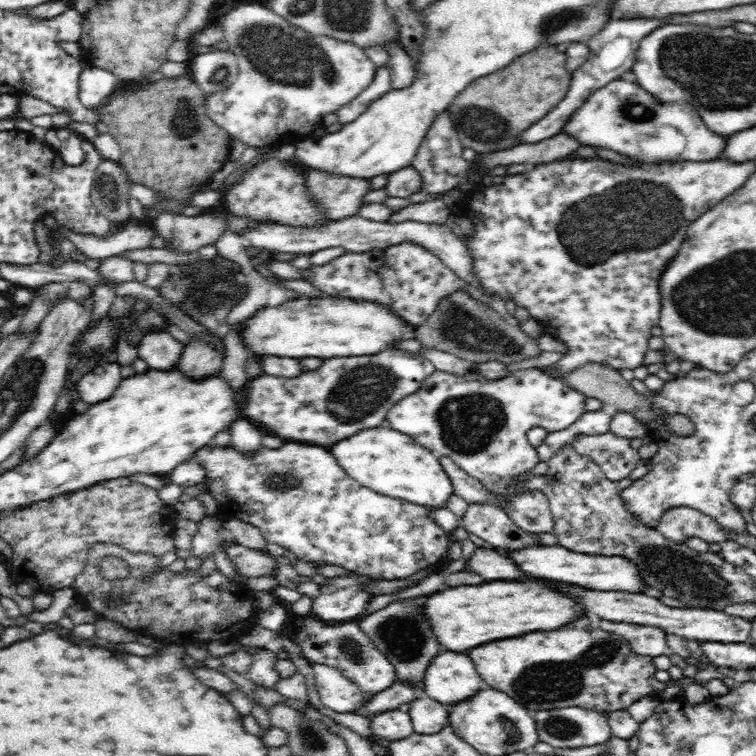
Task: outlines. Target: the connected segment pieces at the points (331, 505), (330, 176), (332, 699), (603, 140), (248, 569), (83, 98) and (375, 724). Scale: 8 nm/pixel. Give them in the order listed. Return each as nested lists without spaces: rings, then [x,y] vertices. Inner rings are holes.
[[[284,442],[280,448],[258,448],[250,453],[250,451],[237,450],[231,444],[229,446],[202,446],[198,451],[193,452],[193,458],[190,458],[198,463],[202,468],[205,468],[205,483],[202,484],[205,492],[216,501],[219,511],[214,517],[224,521],[227,520],[241,520],[246,524],[251,524],[254,528],[260,531],[266,542],[276,544],[276,546],[284,548],[290,554],[294,554],[297,560],[302,562],[310,562],[315,564],[317,568],[320,566],[338,566],[340,568],[348,569],[355,574],[365,576],[369,580],[402,580],[410,578],[414,574],[418,574],[420,570],[424,570],[430,564],[440,563],[448,550],[450,549],[451,538],[430,514],[437,510],[434,505],[410,504],[406,500],[398,500],[398,498],[390,498],[390,496],[382,496],[374,490],[364,488],[362,484],[358,484],[356,480],[352,480],[350,476],[346,476],[343,468],[338,466],[338,462],[334,460],[334,456],[326,450],[326,448],[318,448],[314,444],[298,444],[298,442]]]
[[[310,170],[310,195],[327,210],[332,220],[359,215],[362,198],[372,190],[369,178],[358,178],[326,170]]]
[[[311,663],[316,689],[324,706],[336,712],[352,712],[362,706],[364,696],[358,686],[339,670],[323,664]]]
[[[622,78],[592,93],[564,131],[574,134],[584,144],[604,146],[644,163],[711,161],[720,159],[728,146],[728,138],[712,132],[691,104],[662,102],[636,82]]]
[[[230,544],[225,552],[238,576],[260,578],[276,572],[277,560],[266,553],[260,553],[253,548],[242,547],[238,544]]]
[[[89,66],[80,74],[78,98],[86,108],[94,108],[122,85],[116,74]]]
[[[405,708],[382,712],[370,719],[369,724],[375,741],[394,742],[413,733],[413,726]]]

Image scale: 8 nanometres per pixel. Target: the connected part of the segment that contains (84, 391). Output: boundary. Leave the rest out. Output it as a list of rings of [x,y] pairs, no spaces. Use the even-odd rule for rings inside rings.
[[[118,364],[96,366],[86,375],[77,378],[75,385],[79,398],[90,405],[108,400],[114,394],[114,388],[122,380]]]

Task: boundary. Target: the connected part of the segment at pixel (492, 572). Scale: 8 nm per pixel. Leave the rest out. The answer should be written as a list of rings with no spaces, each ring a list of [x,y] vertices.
[[[490,547],[479,548],[478,551],[475,551],[475,556],[470,558],[468,568],[488,580],[496,580],[496,578],[506,578],[506,580],[534,579],[523,576],[501,550]]]

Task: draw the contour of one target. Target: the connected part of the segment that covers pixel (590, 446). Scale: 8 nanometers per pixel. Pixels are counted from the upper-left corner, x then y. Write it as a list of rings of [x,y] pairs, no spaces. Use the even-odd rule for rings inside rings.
[[[610,432],[598,436],[579,436],[572,446],[578,455],[597,464],[606,478],[612,481],[629,478],[641,460],[638,451],[630,447],[630,441]]]

